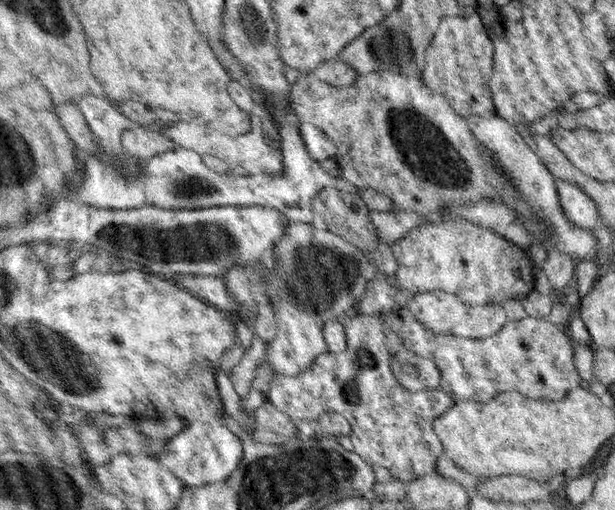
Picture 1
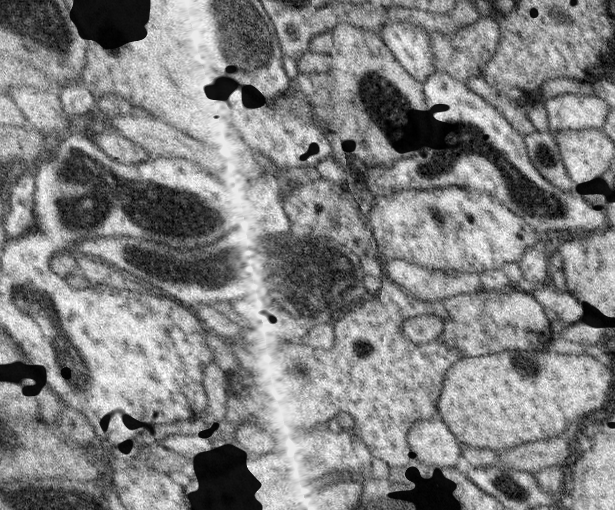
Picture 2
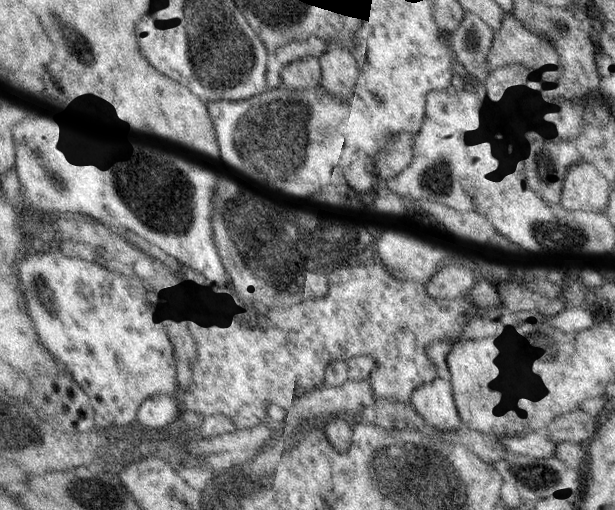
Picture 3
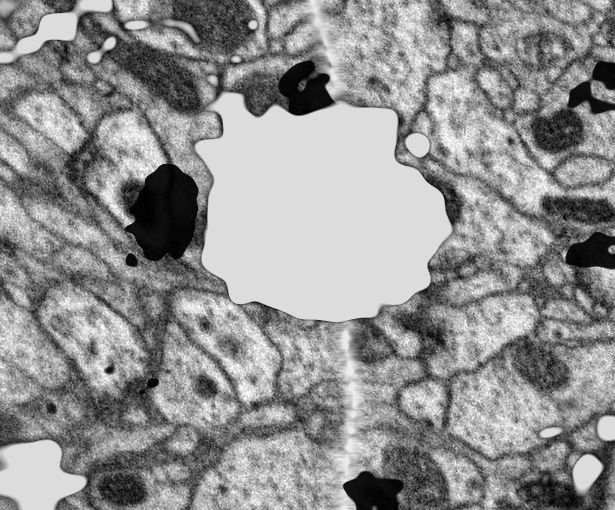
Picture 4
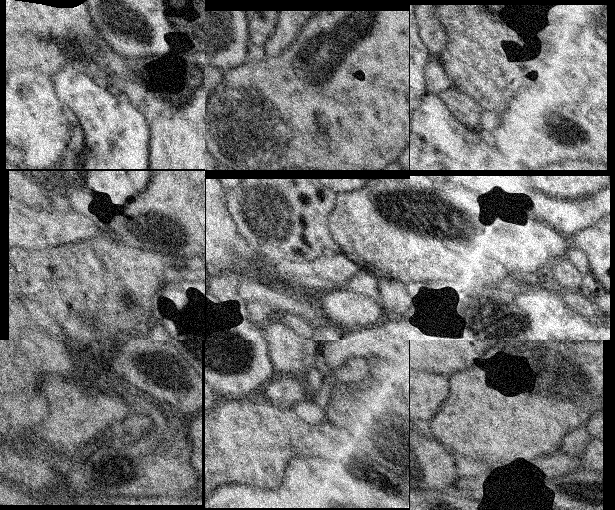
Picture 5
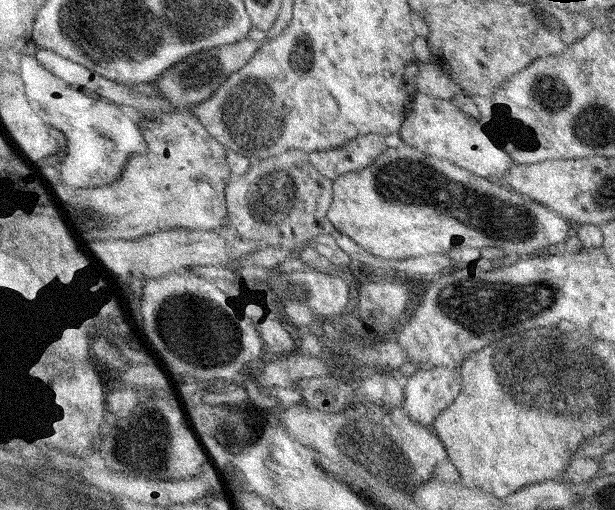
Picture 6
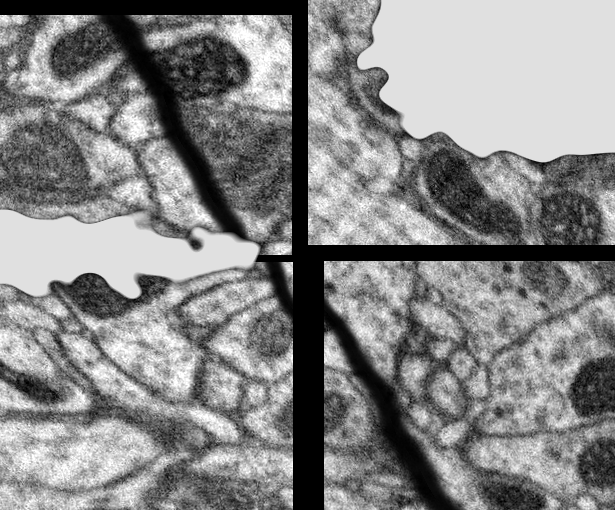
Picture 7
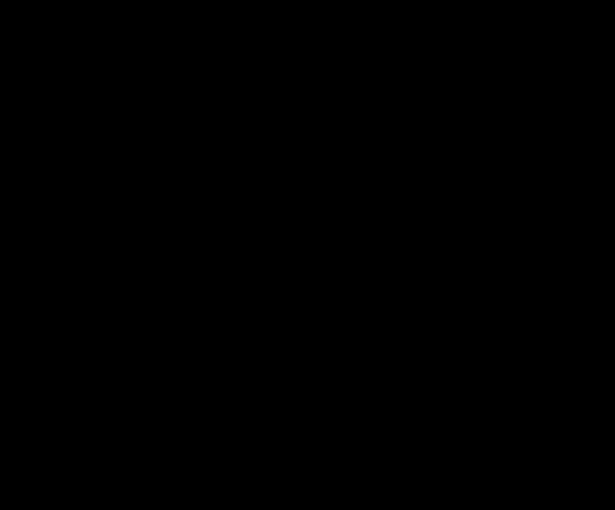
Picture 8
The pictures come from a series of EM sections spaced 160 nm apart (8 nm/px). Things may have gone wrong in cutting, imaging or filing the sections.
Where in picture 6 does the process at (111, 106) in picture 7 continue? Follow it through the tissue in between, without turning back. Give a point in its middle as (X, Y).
(388, 388)

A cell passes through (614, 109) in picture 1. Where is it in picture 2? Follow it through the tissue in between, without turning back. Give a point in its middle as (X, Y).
(567, 112)

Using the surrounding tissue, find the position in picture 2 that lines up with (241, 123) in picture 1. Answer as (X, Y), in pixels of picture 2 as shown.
(242, 134)

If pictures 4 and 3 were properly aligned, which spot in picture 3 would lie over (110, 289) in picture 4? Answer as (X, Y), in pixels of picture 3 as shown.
(111, 276)

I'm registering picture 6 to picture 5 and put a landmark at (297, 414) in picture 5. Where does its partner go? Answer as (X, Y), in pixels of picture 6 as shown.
(286, 413)

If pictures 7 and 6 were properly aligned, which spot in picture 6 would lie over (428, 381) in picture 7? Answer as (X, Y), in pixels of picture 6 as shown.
(420, 114)

